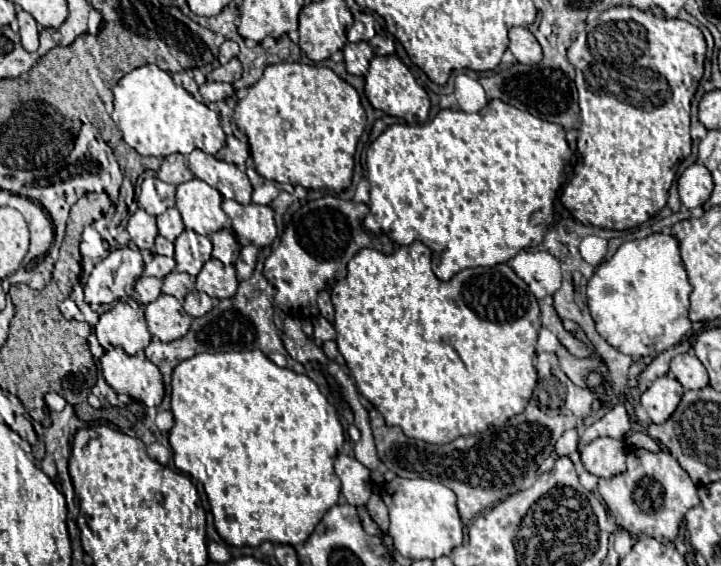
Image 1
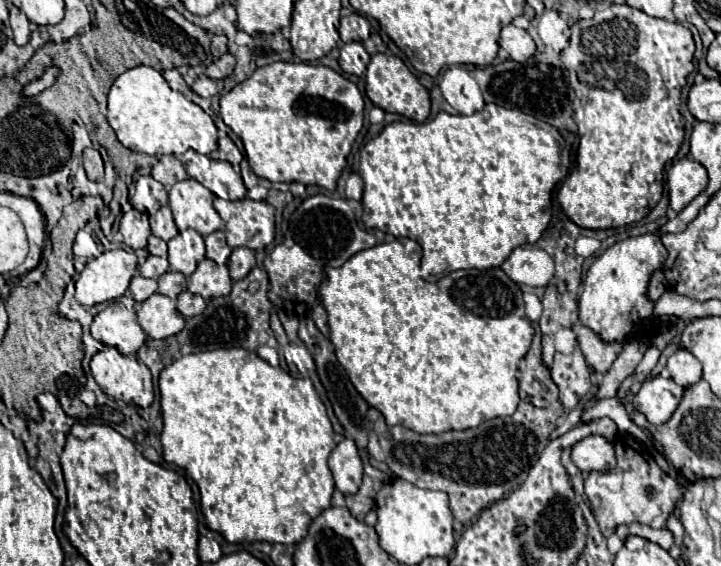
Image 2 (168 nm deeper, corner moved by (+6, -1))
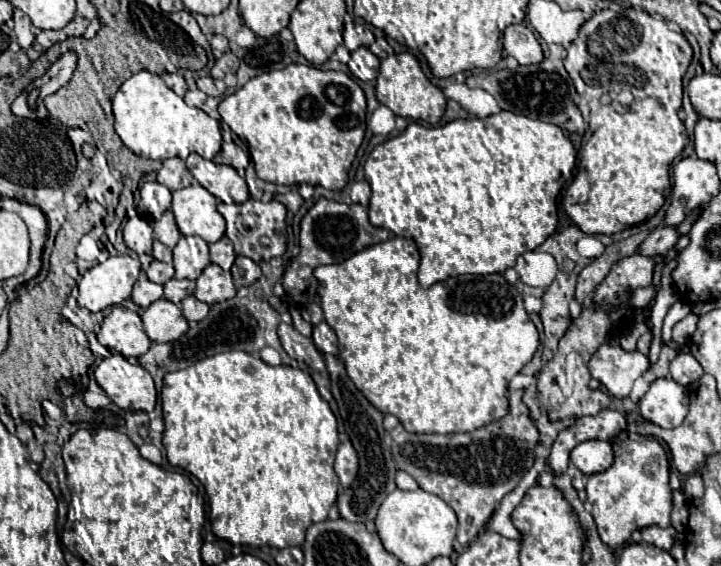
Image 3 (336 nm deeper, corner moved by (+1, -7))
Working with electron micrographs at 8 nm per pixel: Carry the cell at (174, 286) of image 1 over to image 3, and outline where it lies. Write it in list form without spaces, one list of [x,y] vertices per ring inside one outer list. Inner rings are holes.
[[[173,277],[163,287],[165,287],[165,299],[173,301],[175,305],[181,305],[181,301],[195,291],[195,281],[189,281],[189,279],[179,281]]]

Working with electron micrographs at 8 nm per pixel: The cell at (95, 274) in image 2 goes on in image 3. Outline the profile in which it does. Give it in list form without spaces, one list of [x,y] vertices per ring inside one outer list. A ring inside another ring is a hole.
[[[115,255],[91,267],[79,281],[79,307],[97,313],[107,307],[121,305],[131,297],[139,271],[141,263],[129,255]]]

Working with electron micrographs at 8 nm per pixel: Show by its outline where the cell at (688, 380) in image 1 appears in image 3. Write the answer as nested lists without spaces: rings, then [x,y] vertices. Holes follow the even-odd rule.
[[[679,353],[671,361],[671,377],[683,387],[701,379],[701,375],[703,375],[703,367],[699,365],[699,361],[691,353]]]

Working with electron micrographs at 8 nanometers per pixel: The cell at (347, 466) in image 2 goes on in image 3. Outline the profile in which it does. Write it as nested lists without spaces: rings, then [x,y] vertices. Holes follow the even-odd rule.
[[[343,441],[337,449],[337,455],[335,455],[335,473],[337,473],[343,487],[349,487],[349,483],[357,475],[357,469],[359,469],[357,453],[349,441]]]

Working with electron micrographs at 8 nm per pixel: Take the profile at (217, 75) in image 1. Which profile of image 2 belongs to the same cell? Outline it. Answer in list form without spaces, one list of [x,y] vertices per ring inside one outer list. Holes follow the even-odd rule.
[[[226,53],[224,57],[216,59],[212,65],[206,67],[206,75],[210,79],[226,79],[228,75],[232,75],[234,65],[236,65],[236,59],[230,53]]]

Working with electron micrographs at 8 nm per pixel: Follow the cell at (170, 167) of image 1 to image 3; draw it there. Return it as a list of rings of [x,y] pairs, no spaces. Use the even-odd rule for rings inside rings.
[[[173,157],[173,159],[165,159],[165,161],[160,162],[162,167],[161,171],[157,173],[157,181],[161,185],[175,191],[175,189],[181,189],[181,187],[187,187],[193,183],[193,175],[185,167],[185,161]]]

